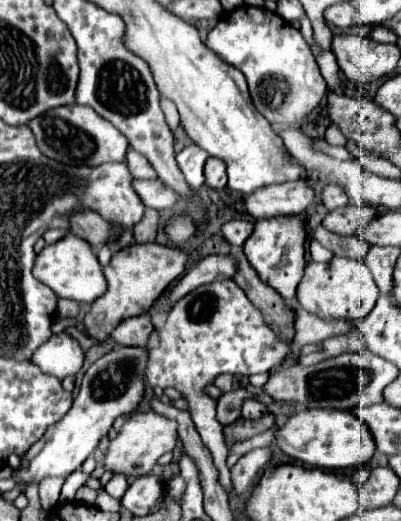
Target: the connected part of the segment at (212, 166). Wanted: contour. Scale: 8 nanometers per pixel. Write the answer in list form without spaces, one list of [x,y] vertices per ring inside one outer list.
[[[208,158],[206,160],[206,166],[204,166],[204,174],[206,174],[206,184],[210,188],[224,188],[226,182],[228,182],[228,176],[226,176],[226,168],[224,168],[224,162],[218,160],[218,158]]]

